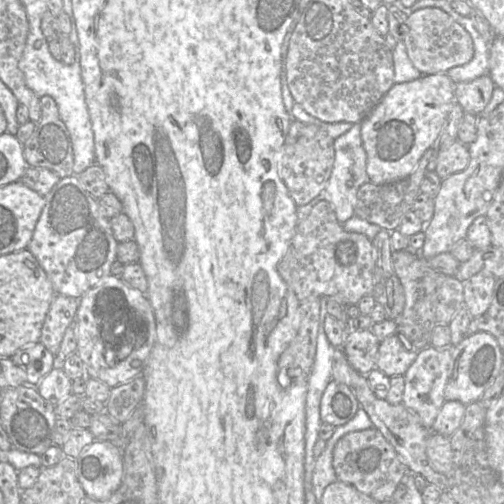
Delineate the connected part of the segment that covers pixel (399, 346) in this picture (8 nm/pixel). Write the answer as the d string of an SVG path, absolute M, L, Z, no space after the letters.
M402 335L387 337L380 342L376 368L388 377L404 376L418 354L410 348L410 342Z

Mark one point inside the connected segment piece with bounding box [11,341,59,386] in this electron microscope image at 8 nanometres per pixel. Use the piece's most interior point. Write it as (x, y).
(35, 360)

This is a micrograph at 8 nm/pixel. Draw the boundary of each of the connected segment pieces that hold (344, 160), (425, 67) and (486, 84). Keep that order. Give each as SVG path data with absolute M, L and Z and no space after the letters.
M354 123L346 133L334 139L335 160L326 188L314 200L315 205L322 199L328 201L335 211L337 220L343 224L355 215L357 192L361 185L369 182L367 174L367 154L361 137L361 123Z
M422 8L407 17L408 31L402 40L414 67L422 73L446 73L450 68L468 63L474 55L470 34L440 8Z
M489 75L455 84L455 98L464 113L478 116L489 103L495 84Z

